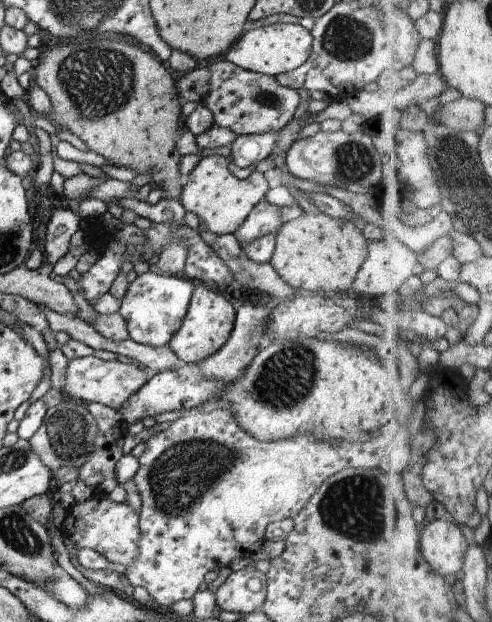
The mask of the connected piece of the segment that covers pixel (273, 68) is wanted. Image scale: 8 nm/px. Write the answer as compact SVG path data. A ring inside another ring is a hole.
M277 23L259 28L246 28L223 59L246 70L270 76L293 71L307 61L312 49L312 35L299 23Z

